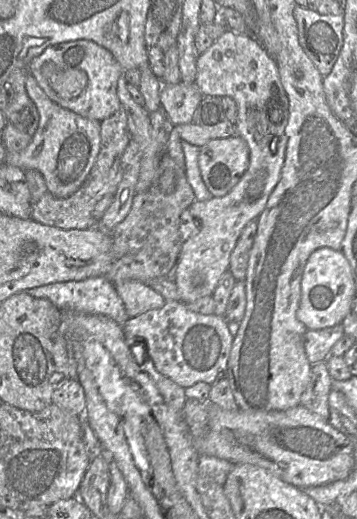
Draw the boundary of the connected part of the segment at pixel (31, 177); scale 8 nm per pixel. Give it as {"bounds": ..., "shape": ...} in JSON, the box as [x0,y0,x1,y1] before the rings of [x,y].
{"bounds":[25,108,131,230],"shape":[[[120,108],[111,117],[101,122],[101,144],[97,159],[81,187],[68,198],[56,198],[47,189],[43,175],[37,170],[25,171],[25,178],[31,196],[31,218],[37,223],[64,230],[85,230],[94,228],[92,217],[95,204],[106,195],[113,195],[119,182],[119,167],[122,155],[131,140],[127,115]]]}

